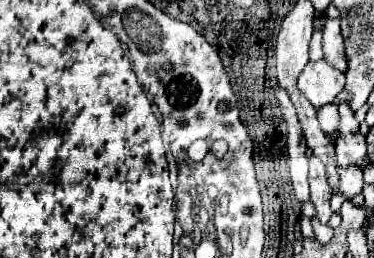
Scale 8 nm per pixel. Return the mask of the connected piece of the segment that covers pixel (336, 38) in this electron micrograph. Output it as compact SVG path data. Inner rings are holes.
M327 18L323 26L323 52L327 62L331 62L335 68L341 72L347 72L347 56L345 56L345 46L343 46L343 36L339 28L339 20Z

